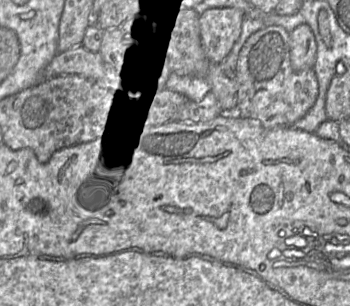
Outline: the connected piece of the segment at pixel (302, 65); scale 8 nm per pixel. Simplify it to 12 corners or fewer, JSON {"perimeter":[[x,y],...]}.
{"perimeter":[[301,24],[290,32],[290,60],[296,71],[313,68],[317,43]]}

